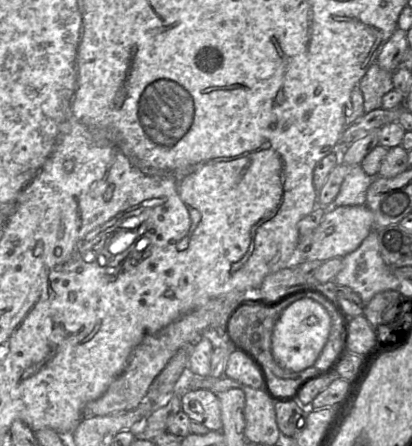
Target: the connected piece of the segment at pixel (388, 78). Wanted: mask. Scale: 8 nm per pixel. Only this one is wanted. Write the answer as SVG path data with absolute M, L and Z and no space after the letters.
M376 62L370 65L359 82L365 113L382 108L382 97L394 88L393 73L382 69Z

